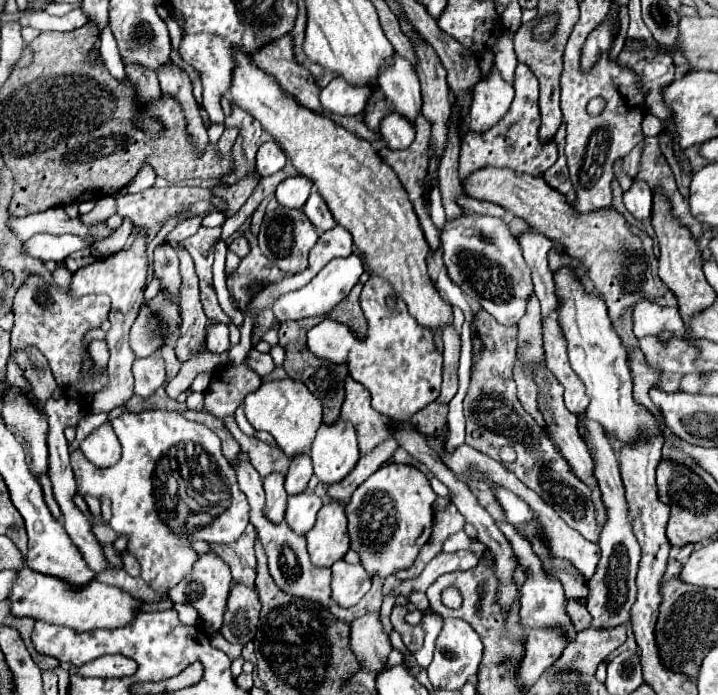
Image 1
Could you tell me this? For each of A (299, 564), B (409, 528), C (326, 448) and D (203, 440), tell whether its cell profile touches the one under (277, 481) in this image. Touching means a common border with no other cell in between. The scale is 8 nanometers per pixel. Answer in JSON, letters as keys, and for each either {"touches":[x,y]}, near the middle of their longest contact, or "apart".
{"A":{"touches":[265,504]},"B":"apart","C":"apart","D":"apart"}

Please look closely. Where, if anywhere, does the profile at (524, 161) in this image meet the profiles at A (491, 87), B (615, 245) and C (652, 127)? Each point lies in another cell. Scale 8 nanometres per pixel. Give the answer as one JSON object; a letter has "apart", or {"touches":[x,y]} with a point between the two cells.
{"A":{"touches":[500,118]},"B":{"touches":[503,166]},"C":"apart"}

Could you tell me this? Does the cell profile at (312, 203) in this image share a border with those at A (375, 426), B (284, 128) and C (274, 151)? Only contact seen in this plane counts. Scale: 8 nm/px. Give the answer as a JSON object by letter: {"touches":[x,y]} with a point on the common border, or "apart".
{"A":"apart","B":{"touches":[326,205]},"C":"apart"}

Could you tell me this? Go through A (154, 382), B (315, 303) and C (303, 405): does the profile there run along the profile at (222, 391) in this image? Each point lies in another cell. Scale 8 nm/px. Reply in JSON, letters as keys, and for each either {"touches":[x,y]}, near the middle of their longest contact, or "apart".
{"A":"apart","B":"apart","C":{"touches":[251,391]}}

